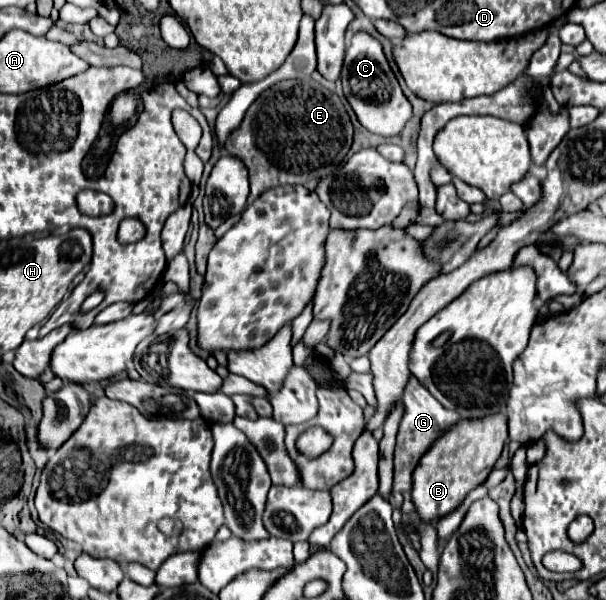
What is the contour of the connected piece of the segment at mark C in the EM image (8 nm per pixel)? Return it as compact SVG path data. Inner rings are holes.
M357 31L351 37L351 43L345 51L345 63L341 71L343 91L347 101L351 103L359 123L375 135L391 137L397 135L405 123L411 119L411 103L403 95L399 81L383 53L383 45L369 33Z

